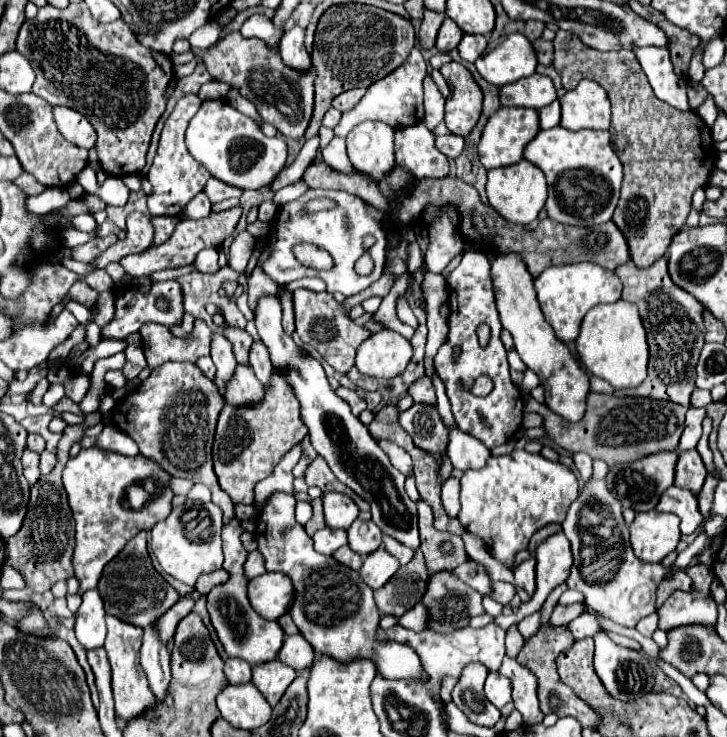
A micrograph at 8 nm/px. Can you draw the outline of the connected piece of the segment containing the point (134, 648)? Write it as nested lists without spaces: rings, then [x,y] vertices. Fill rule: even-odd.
[[[107,615],[107,639],[105,639],[105,651],[111,663],[111,685],[113,685],[113,697],[115,697],[115,715],[123,721],[131,721],[141,717],[145,711],[151,709],[155,695],[151,693],[147,685],[147,677],[143,673],[143,667],[139,665],[139,649],[141,649],[141,637],[143,629],[135,625],[127,625],[113,615]]]

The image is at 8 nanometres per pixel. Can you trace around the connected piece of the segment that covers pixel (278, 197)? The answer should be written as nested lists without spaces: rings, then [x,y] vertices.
[[[303,179],[297,181],[297,183],[291,183],[291,185],[287,185],[287,187],[283,187],[283,189],[279,189],[275,193],[275,205],[281,207],[285,203],[291,203],[291,201],[299,199],[305,191],[309,191],[309,187],[307,187],[307,183]]]

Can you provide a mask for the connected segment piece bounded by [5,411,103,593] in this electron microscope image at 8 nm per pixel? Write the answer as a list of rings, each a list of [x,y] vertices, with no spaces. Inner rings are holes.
[[[101,411],[85,415],[85,421],[79,425],[67,425],[59,445],[57,445],[57,465],[55,469],[41,477],[35,485],[31,485],[31,499],[27,505],[27,515],[23,519],[23,525],[19,533],[9,537],[5,541],[5,563],[17,569],[23,577],[27,587],[31,587],[35,593],[45,593],[53,587],[53,583],[61,579],[69,579],[73,575],[73,549],[75,549],[75,521],[71,517],[71,509],[67,503],[67,493],[61,483],[61,473],[65,469],[65,463],[69,459],[67,451],[73,443],[77,443],[85,429],[91,425],[97,425],[101,421]]]

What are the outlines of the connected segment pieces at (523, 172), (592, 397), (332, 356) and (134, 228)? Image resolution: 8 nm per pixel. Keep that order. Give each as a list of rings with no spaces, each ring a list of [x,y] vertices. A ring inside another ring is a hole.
[[[521,159],[519,163],[509,165],[509,167],[491,169],[489,181],[487,181],[487,197],[489,197],[489,205],[499,215],[503,215],[507,221],[527,225],[537,219],[537,215],[543,209],[545,199],[547,199],[547,183],[545,183],[543,171],[535,165],[531,165],[527,159]]]
[[[589,393],[587,411],[579,423],[563,421],[547,405],[537,403],[531,397],[525,401],[525,411],[543,415],[543,429],[565,451],[569,453],[583,451],[593,459],[603,459],[609,467],[613,467],[619,463],[631,463],[635,459],[659,451],[677,451],[681,433],[685,429],[687,407],[671,401],[659,401],[659,399],[645,399],[645,397],[617,399],[613,395]]]
[[[385,267],[383,275],[379,277],[379,281],[375,281],[373,285],[369,285],[367,289],[363,289],[359,295],[347,297],[343,303],[335,301],[333,295],[329,295],[329,293],[315,293],[315,291],[309,291],[309,289],[297,289],[297,291],[293,291],[295,331],[297,331],[299,339],[305,345],[309,345],[311,349],[315,349],[333,369],[337,369],[341,373],[347,373],[353,367],[353,363],[355,363],[355,349],[371,335],[365,327],[357,327],[349,319],[349,311],[353,309],[353,303],[361,303],[363,299],[369,299],[371,295],[387,295],[389,289],[391,289],[391,285],[393,285],[393,275]]]
[[[131,213],[127,217],[127,237],[115,245],[111,245],[101,257],[97,257],[97,265],[103,267],[105,261],[119,261],[129,253],[139,253],[149,249],[153,243],[153,225],[149,215],[145,213]]]

